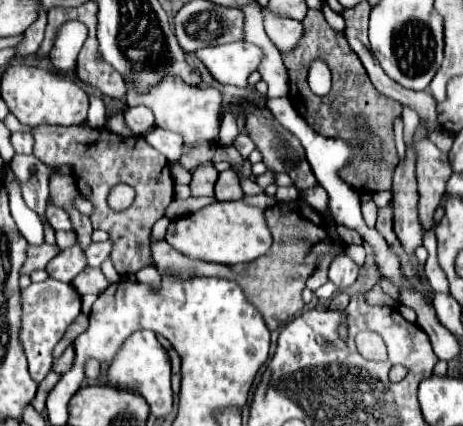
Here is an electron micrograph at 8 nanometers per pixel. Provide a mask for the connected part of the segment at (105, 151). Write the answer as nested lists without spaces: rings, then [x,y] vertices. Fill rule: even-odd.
[[[35,127],[35,157],[45,165],[71,165],[79,193],[93,205],[93,227],[109,233],[115,243],[111,261],[119,275],[131,275],[143,269],[151,261],[149,233],[155,221],[159,221],[173,201],[173,177],[169,173],[167,159],[157,153],[143,137],[123,139],[109,129],[81,129],[81,127]],[[117,183],[129,183],[135,191],[135,203],[121,213],[107,207],[107,193]]]

